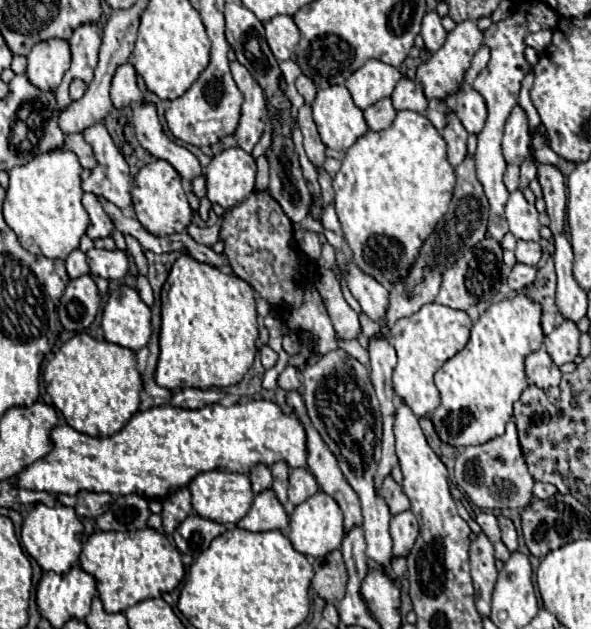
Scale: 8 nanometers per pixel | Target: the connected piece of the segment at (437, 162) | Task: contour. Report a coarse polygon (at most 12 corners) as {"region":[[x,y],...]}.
{"region":[[424,115],[364,133],[334,177],[352,257],[386,289],[448,211]]}

